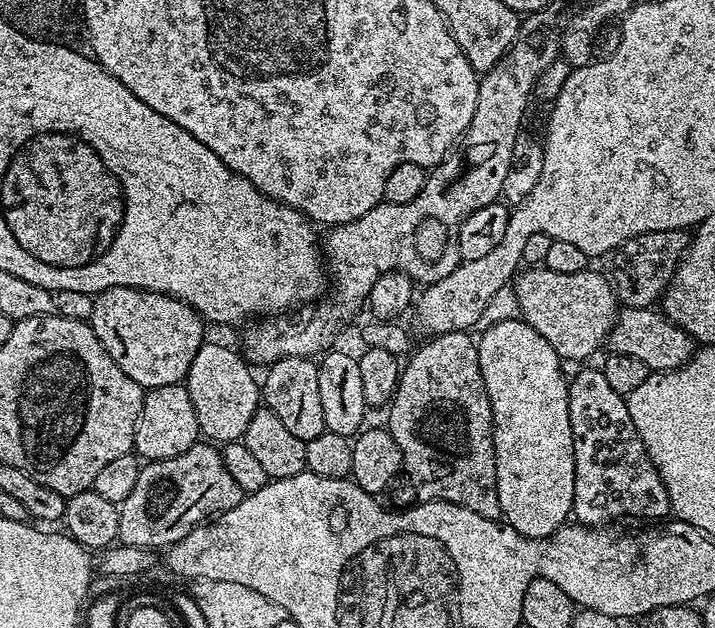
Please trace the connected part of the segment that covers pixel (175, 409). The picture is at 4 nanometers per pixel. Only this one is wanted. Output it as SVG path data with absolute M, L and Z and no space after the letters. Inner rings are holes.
M183 383L145 391L142 414L138 414L138 426L134 426L134 452L141 461L178 458L178 454L186 454L200 439L198 414L194 414L194 402L190 402L190 394Z

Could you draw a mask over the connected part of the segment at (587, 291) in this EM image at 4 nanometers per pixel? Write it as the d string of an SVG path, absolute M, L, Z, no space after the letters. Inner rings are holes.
M528 266L515 277L514 291L519 315L554 346L564 362L584 360L603 349L618 319L618 301L612 283L600 270L557 274L543 266Z

